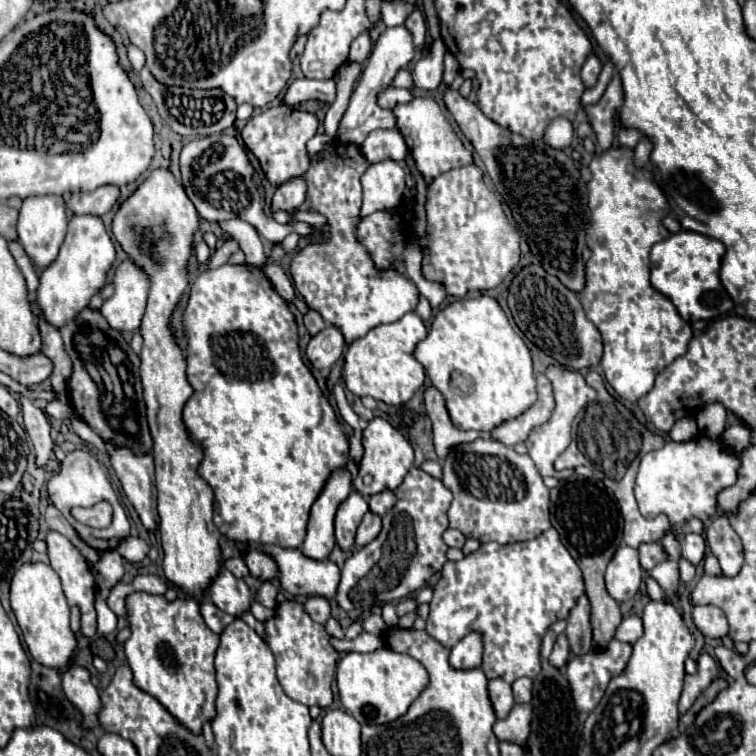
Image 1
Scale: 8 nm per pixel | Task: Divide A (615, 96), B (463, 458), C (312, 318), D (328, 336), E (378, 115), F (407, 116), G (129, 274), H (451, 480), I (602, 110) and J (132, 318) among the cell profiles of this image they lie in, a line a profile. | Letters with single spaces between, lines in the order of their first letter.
A I
B H
C
D
E
F
G J

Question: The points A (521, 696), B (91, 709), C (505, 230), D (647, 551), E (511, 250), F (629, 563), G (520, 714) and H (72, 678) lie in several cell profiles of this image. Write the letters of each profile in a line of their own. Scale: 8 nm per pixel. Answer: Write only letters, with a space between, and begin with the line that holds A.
A
B H
C E
D
F
G

